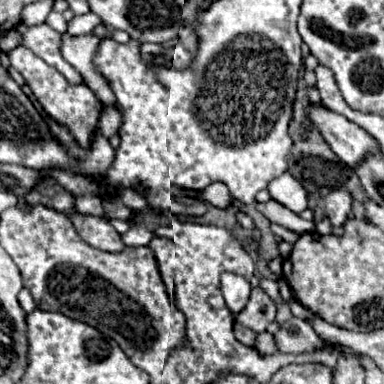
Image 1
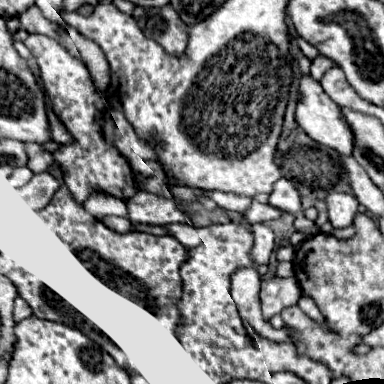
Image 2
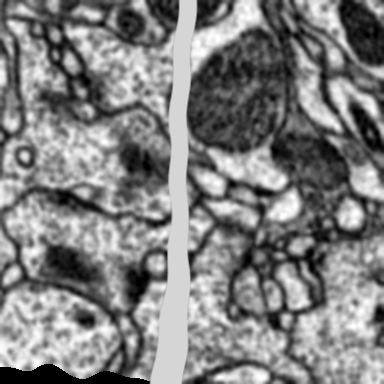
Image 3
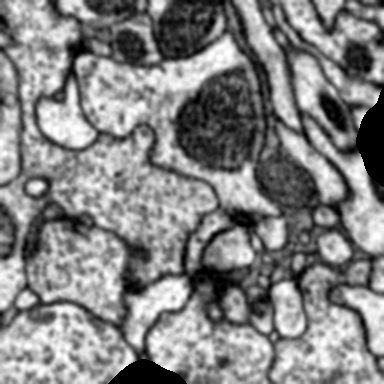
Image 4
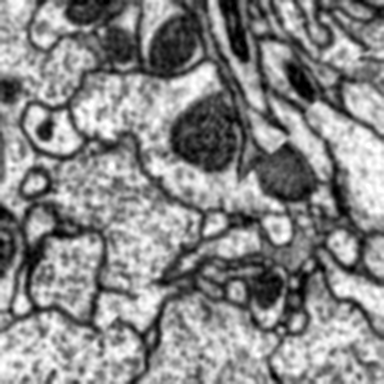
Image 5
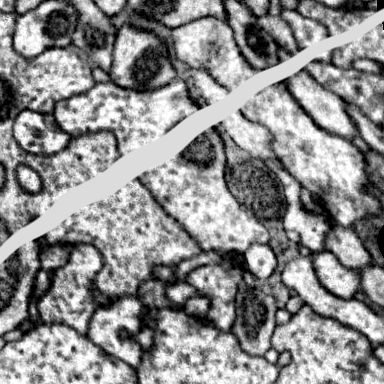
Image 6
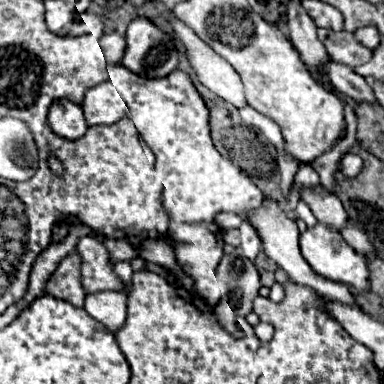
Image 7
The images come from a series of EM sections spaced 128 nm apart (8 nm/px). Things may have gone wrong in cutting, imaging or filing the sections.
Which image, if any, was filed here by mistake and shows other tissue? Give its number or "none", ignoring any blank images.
none

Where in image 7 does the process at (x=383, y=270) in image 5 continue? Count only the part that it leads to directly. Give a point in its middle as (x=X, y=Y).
(x=328, y=209)

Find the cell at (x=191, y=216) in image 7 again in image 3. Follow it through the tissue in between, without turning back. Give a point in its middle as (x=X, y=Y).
(x=224, y=83)

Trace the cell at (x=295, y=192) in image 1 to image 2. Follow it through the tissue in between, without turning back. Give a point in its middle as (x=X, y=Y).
(x=285, y=198)

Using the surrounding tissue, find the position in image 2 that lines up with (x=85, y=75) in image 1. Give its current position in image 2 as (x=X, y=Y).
(x=92, y=40)

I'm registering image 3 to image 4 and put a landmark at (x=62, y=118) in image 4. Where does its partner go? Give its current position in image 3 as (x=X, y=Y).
(x=52, y=94)

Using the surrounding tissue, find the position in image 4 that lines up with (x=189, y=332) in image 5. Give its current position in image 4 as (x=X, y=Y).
(x=181, y=340)

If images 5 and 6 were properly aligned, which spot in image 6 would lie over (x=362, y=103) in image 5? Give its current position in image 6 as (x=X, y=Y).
(x=340, y=121)

